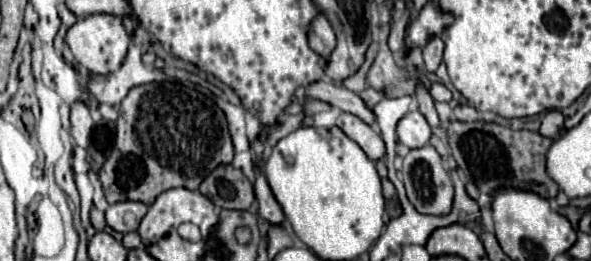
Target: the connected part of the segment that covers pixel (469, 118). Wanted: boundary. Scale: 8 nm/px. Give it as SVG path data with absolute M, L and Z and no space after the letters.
M459 104L453 112L455 112L455 118L461 120L461 122L473 122L473 120L479 120L479 112L477 112L473 106L467 106L467 104L465 104L465 106Z

